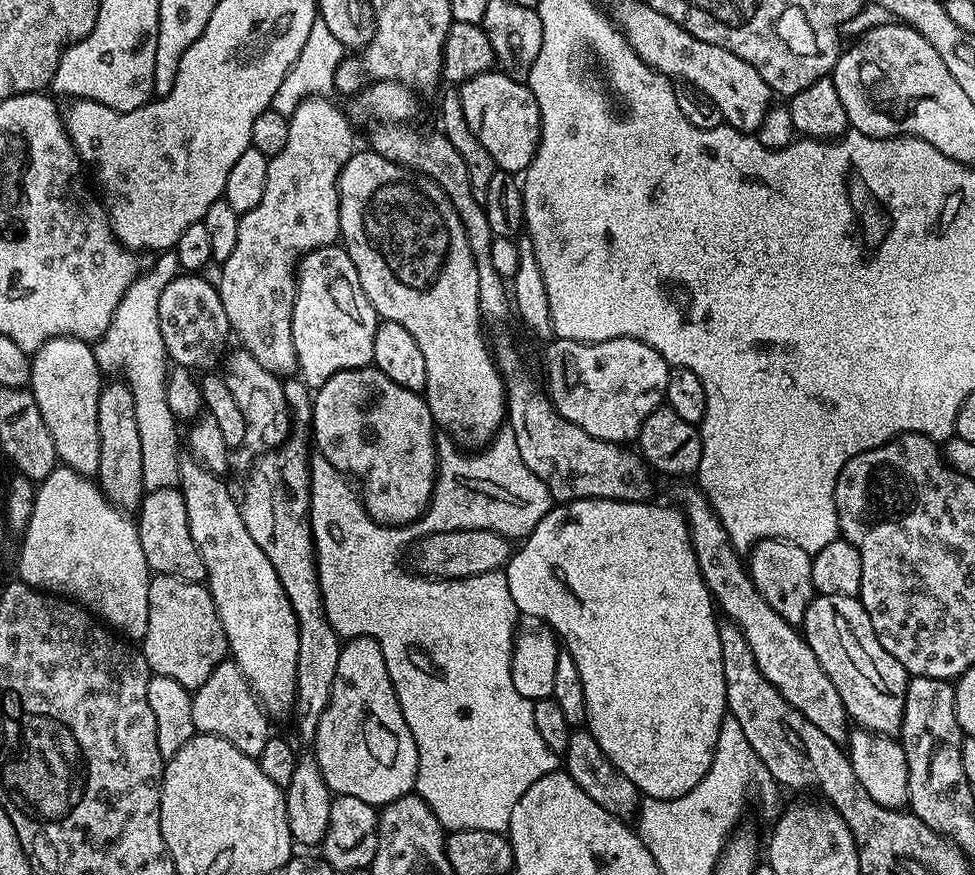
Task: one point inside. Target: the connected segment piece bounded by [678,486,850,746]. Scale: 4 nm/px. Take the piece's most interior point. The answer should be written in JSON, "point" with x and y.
{"point":[784,658]}

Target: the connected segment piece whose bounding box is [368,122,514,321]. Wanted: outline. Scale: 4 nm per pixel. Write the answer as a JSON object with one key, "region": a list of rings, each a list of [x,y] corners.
{"region":[[[407,123],[384,124],[376,126],[369,134],[368,140],[371,151],[377,152],[382,158],[390,162],[400,164],[404,168],[410,168],[421,176],[428,176],[450,198],[458,218],[466,232],[466,238],[470,242],[470,250],[474,254],[474,266],[478,266],[478,302],[480,303],[480,314],[485,321],[504,320],[513,311],[514,305],[510,299],[509,285],[494,270],[494,261],[490,259],[490,246],[493,242],[490,222],[486,222],[484,206],[474,198],[470,190],[470,174],[466,174],[466,162],[462,162],[462,154],[450,146],[450,138],[446,138],[439,130],[433,132],[415,132],[408,128]]]}

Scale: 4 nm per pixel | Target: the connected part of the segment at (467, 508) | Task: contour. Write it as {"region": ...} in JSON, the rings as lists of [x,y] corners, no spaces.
{"region":[[[501,427],[487,444],[473,452],[461,450],[447,434],[437,435],[435,445],[438,461],[436,483],[433,486],[431,503],[418,521],[421,537],[433,532],[464,531],[467,528],[488,528],[491,532],[501,532],[506,537],[513,535],[512,528],[521,528],[521,533],[527,534],[534,530],[534,526],[538,526],[538,522],[542,522],[549,508],[553,507],[552,495],[546,490],[544,483],[532,473],[526,462],[522,462],[522,453],[518,451],[518,442],[514,438],[512,427]]]}

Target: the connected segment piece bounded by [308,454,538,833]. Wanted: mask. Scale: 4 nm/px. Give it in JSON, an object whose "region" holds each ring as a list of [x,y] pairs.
{"region":[[[316,454],[311,457],[310,467],[312,470],[312,497],[310,498],[310,506],[308,507],[308,520],[312,523],[312,540],[316,543],[317,576],[318,582],[320,583],[322,602],[324,605],[327,605],[325,610],[326,618],[329,619],[329,624],[336,631],[337,635],[345,641],[353,640],[359,636],[368,636],[374,642],[378,642],[378,646],[382,650],[382,658],[386,658],[386,670],[390,674],[390,682],[399,695],[402,714],[406,718],[406,726],[410,726],[410,734],[414,734],[414,742],[418,746],[418,774],[416,775],[415,795],[423,798],[426,806],[430,806],[430,810],[434,810],[438,822],[448,832],[457,832],[458,830],[490,830],[491,832],[507,833],[508,827],[510,826],[510,814],[514,814],[514,806],[518,802],[518,798],[522,798],[522,794],[526,794],[526,790],[530,790],[530,786],[534,786],[534,782],[532,781],[532,736],[536,736],[538,733],[538,726],[534,726],[533,701],[522,698],[520,691],[514,687],[514,678],[512,677],[512,646],[516,642],[518,627],[516,628],[515,622],[512,621],[512,616],[514,617],[514,609],[512,607],[514,598],[510,598],[510,586],[506,586],[506,578],[503,574],[464,577],[461,580],[429,579],[428,576],[423,574],[411,576],[410,573],[404,572],[403,566],[400,565],[400,559],[403,558],[404,551],[408,548],[408,543],[413,539],[412,544],[417,539],[414,530],[416,528],[412,526],[393,527],[391,524],[380,524],[378,521],[373,520],[371,514],[365,508],[357,485],[355,483],[352,485],[351,482],[353,481],[347,475],[336,469],[335,466],[331,465],[326,457],[321,454]]]}

